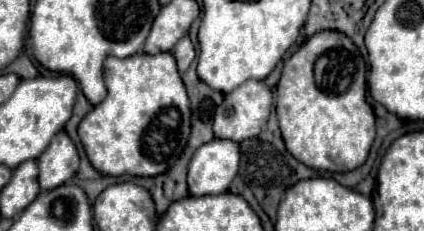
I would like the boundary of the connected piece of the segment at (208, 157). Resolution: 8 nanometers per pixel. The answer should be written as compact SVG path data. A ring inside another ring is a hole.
M214 139L198 147L188 165L190 195L216 195L228 191L238 173L240 149L230 139Z

